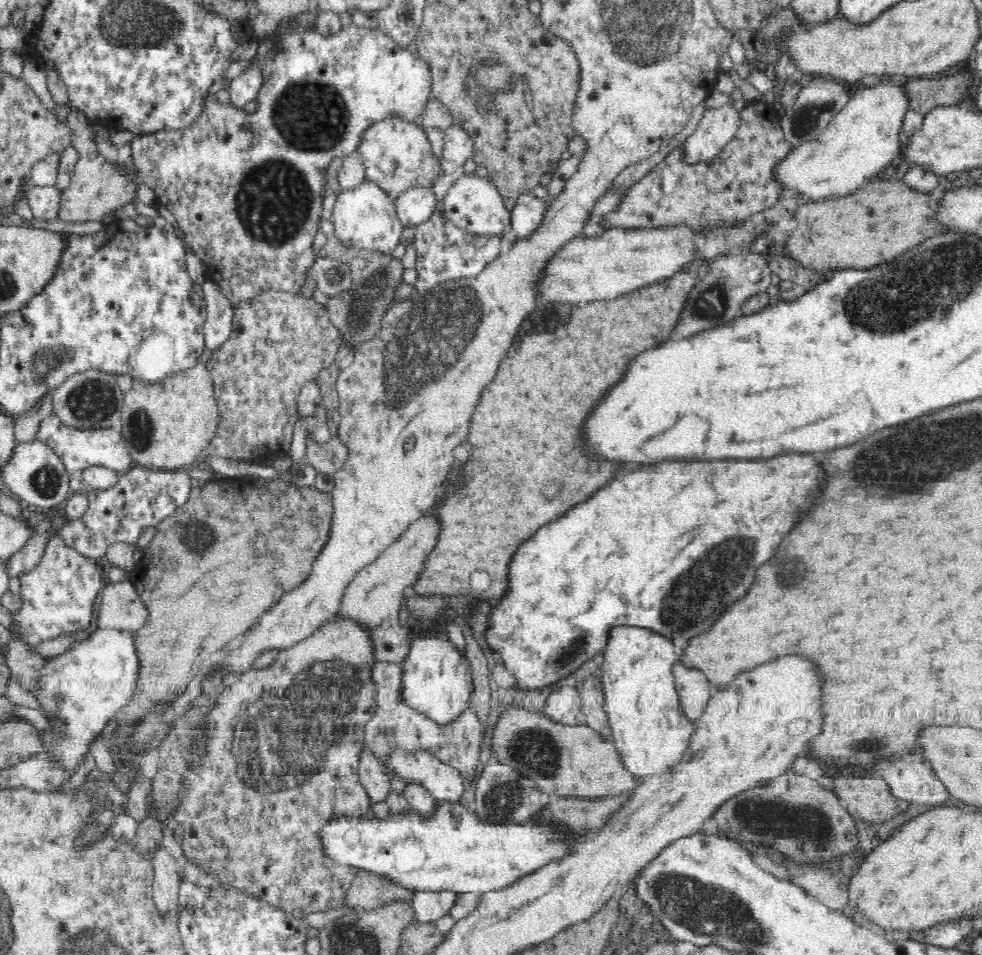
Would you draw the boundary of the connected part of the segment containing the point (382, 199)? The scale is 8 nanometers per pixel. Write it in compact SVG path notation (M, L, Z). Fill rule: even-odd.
M365 179L354 188L341 190L329 222L334 224L336 240L348 248L380 254L400 252L400 238L405 226L398 217L395 200L370 179Z

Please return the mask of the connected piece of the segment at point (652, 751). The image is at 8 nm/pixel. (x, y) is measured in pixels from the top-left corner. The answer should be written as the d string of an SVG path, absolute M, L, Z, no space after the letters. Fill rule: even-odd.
M618 626L610 630L608 644L603 651L603 660L599 665L599 674L601 682L603 685L603 695L604 695L604 706L603 710L605 711L607 721L609 722L609 727L611 728L611 736L609 738L612 745L614 745L617 754L620 755L623 767L626 769L626 772L629 772L633 775L634 778L637 778L639 782L642 782L646 776L652 776L654 774L668 774L670 770L682 760L682 756L690 749L692 734L696 732L696 721L692 718L689 718L682 709L680 704L680 696L678 695L677 688L674 683L674 678L671 673L672 663L678 660L680 656L675 653L675 647L673 642L658 634L657 632L650 631L648 628L640 627L630 627L630 626Z

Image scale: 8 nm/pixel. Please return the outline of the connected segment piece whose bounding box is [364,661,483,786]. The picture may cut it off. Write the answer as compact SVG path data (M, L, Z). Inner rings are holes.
M377 661L372 668L372 678L378 688L378 704L372 721L366 724L364 730L365 745L375 753L377 758L384 762L391 758L396 749L404 751L426 750L434 754L440 761L454 765L462 771L466 786L472 782L474 772L478 766L480 745L482 742L482 724L472 710L472 706L460 712L452 722L439 724L426 714L411 708L403 700L403 663Z

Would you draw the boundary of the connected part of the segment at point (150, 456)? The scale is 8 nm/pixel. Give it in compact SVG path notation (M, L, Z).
M198 360L192 368L158 383L131 379L132 388L123 396L121 435L134 465L162 470L196 466L196 458L214 436L219 420L213 378L207 365Z

